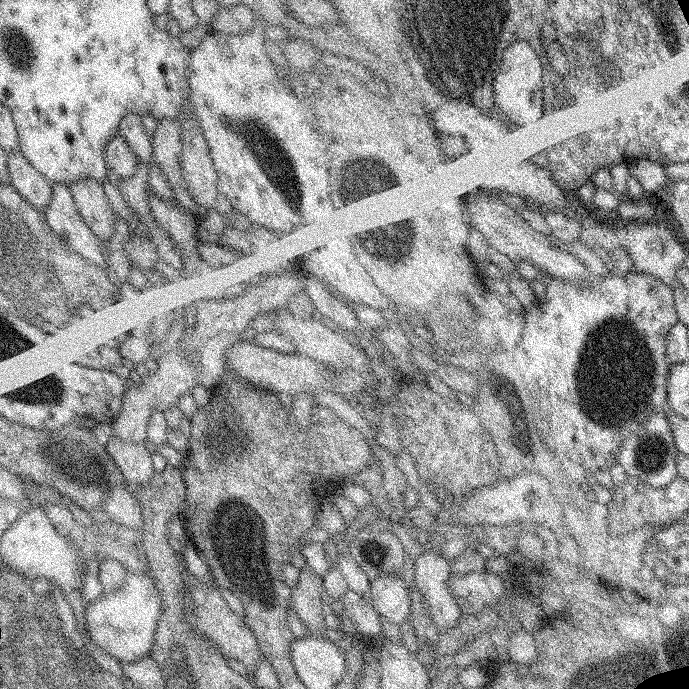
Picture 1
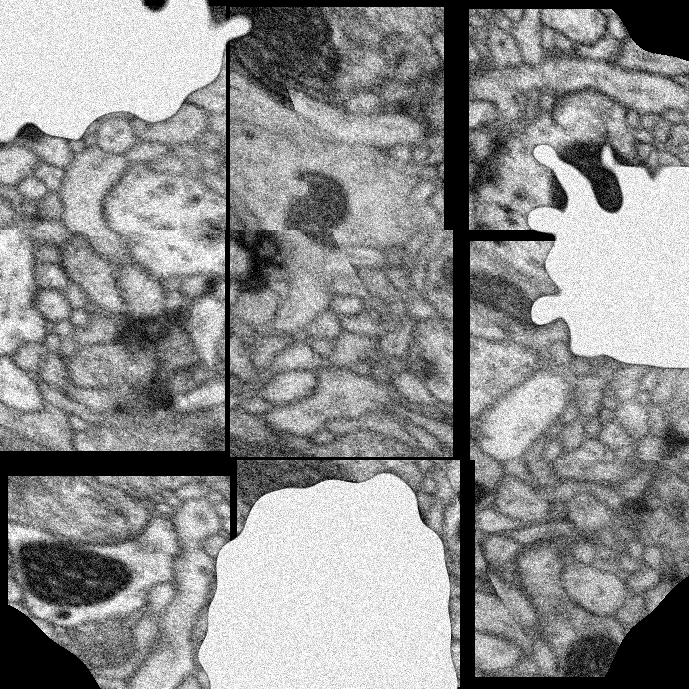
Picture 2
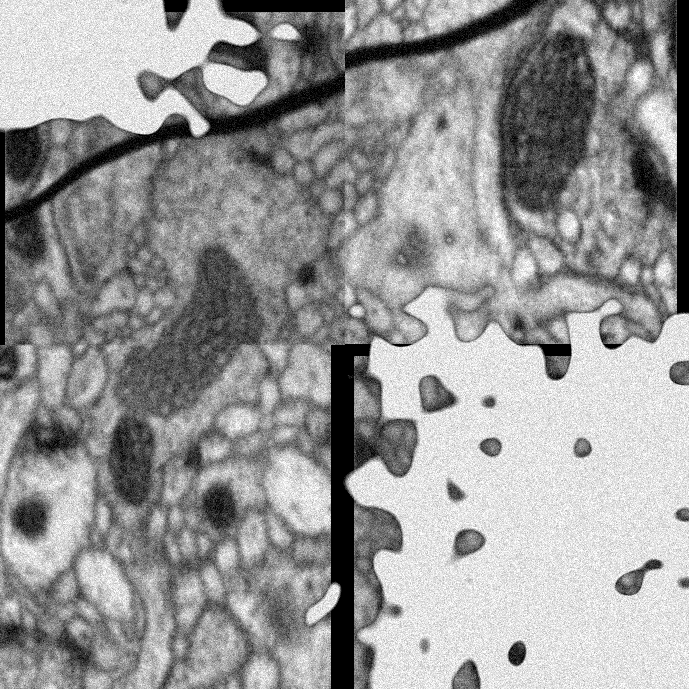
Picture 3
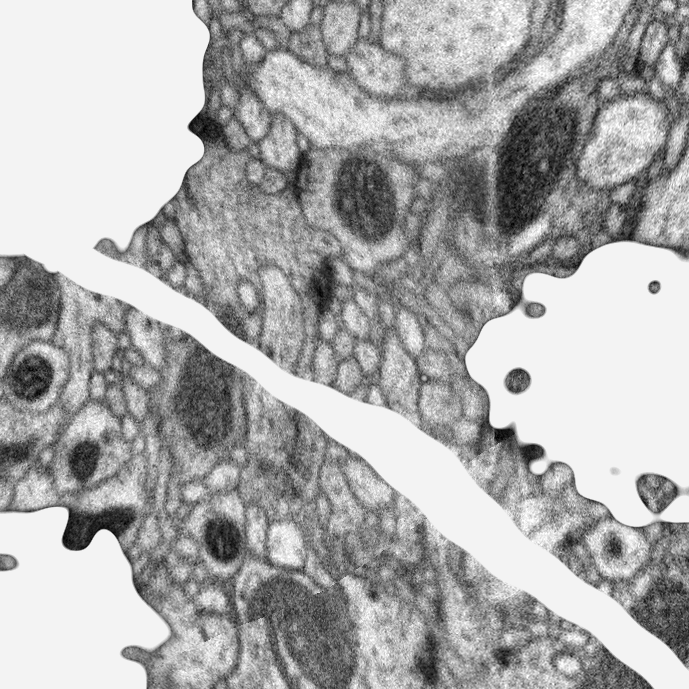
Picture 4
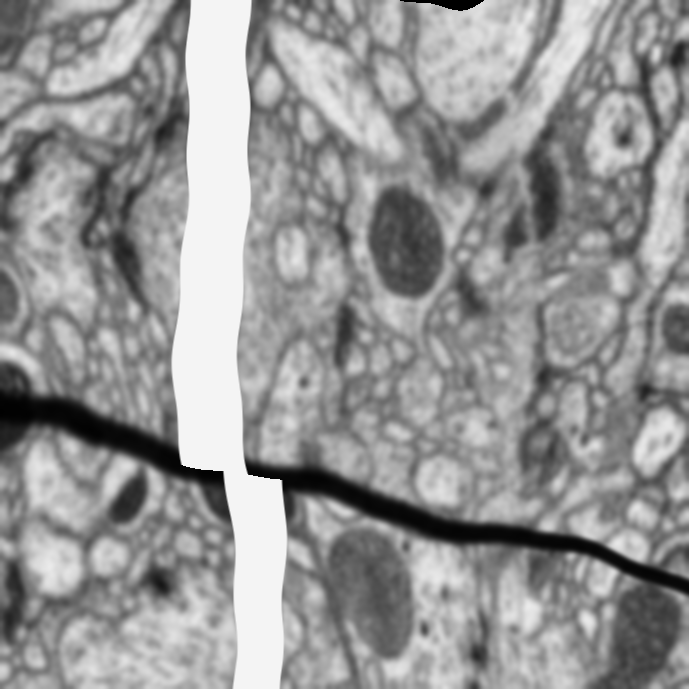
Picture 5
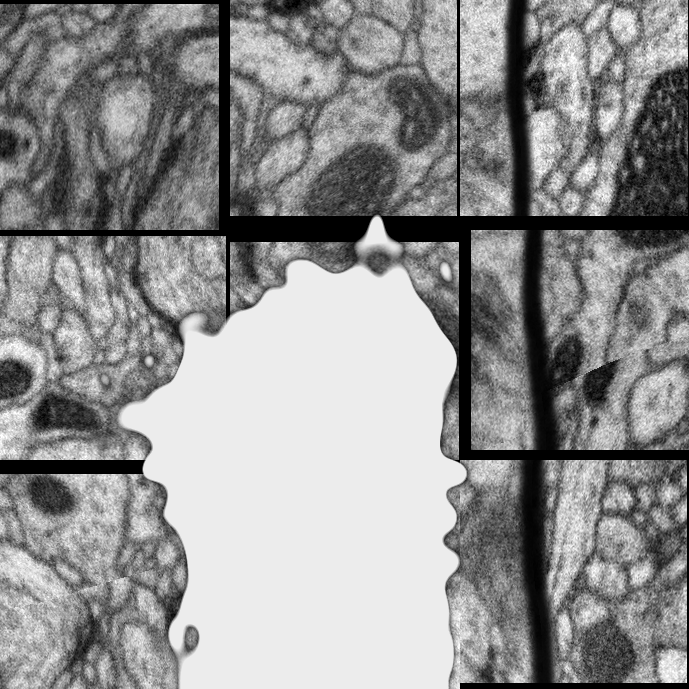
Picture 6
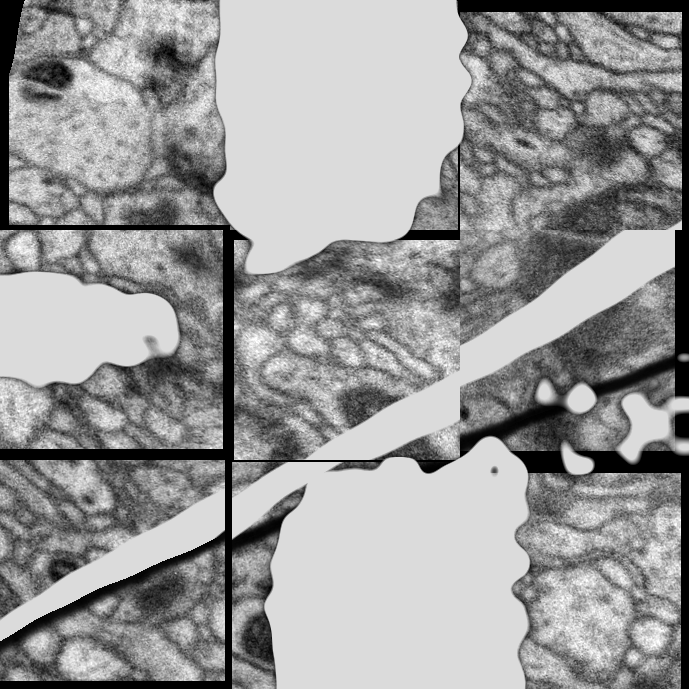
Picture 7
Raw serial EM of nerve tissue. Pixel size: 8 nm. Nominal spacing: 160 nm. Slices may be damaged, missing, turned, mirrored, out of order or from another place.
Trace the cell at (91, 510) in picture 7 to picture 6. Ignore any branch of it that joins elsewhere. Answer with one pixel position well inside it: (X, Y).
(126, 104)

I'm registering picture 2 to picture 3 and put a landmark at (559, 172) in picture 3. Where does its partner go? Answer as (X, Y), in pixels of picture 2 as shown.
(327, 50)

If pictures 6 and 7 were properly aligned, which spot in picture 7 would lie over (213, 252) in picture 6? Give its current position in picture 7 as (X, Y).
(200, 382)

